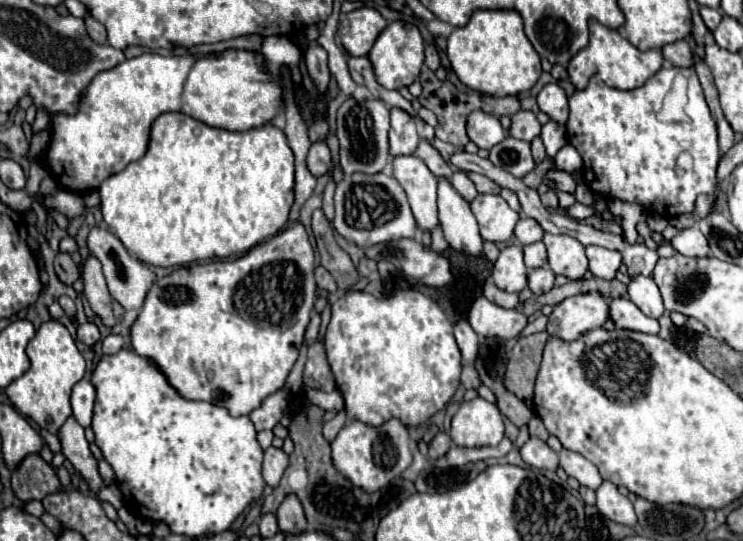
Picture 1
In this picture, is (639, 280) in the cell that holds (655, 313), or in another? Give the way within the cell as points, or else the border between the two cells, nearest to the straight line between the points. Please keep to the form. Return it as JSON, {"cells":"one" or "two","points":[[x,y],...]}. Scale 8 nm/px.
{"cells":"one","points":[[655,312]]}

